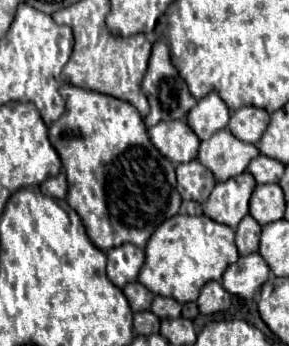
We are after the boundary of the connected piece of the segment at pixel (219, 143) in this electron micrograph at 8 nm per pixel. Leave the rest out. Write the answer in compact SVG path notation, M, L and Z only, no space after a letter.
M219 130L199 146L199 162L215 174L217 182L243 174L257 154L253 144L237 140L229 130Z

